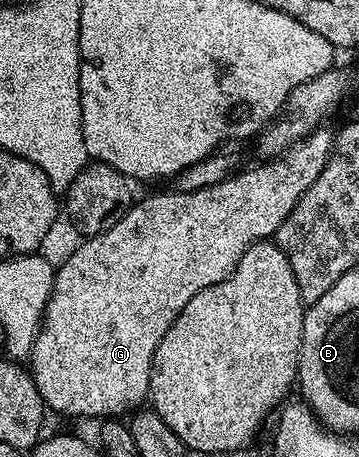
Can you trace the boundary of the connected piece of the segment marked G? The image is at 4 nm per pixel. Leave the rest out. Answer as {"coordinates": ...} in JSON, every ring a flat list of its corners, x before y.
{"coordinates":[[327,127,317,128,286,153,266,160,263,163,265,165,259,165,256,169,244,168,213,187,205,187,201,191,192,193,174,191,155,193,152,197,141,198,140,201,138,198,125,215,125,219,121,219,121,223,113,223,113,227,109,227,109,231,83,239,83,242,64,259,63,266,60,264,56,268,55,285,51,288,51,298,47,300,47,307,43,310,43,320,39,332,35,335,35,346,31,348,29,354,29,362,31,361,29,372,31,378,35,380,37,391,43,397,44,406,50,412,52,409,53,412,61,413,65,417,99,417,98,419,115,419,123,415,123,412,126,414,128,411,142,406,149,397,153,355,157,351,165,331,169,331,169,327,177,319,177,315,183,310,185,303,189,303,189,299,193,299,193,295,224,281,235,270,237,263,245,255,245,251,249,251,251,245,255,245,258,241,274,238,281,223,285,223,285,219,291,214,293,207,297,207,301,195,305,191,309,191,309,187,313,187,313,179,317,179,317,175,321,175,321,171,325,171,325,163,329,163,332,148,332,131,327,130]]}

